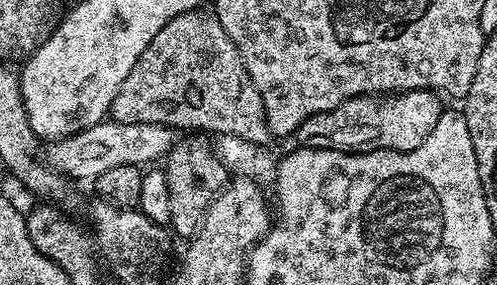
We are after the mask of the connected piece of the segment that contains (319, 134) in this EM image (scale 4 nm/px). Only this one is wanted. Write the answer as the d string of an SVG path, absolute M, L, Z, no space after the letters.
M425 88L382 96L358 96L301 122L294 139L300 148L332 148L338 152L370 152L376 148L388 148L391 152L417 150L433 134L433 126L437 126L437 118L445 110L442 102L436 93Z

